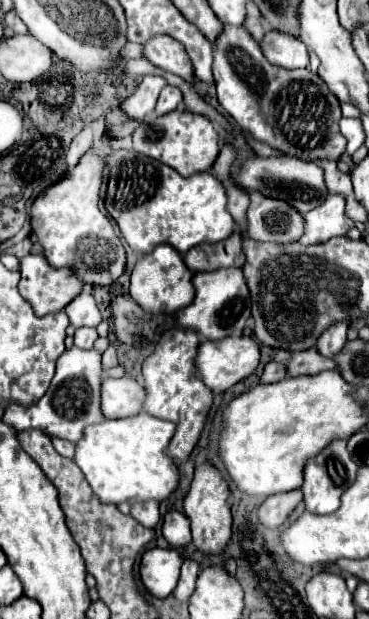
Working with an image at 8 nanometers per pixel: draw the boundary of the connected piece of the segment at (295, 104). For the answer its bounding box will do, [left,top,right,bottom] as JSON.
[213,27,347,161]

